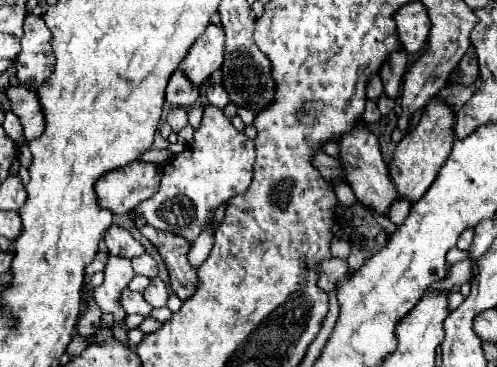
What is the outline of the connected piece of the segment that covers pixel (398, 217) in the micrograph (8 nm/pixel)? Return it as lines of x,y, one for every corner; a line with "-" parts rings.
407,198
397,200
397,202
395,202
395,206
393,206
393,212
387,216
388,219
400,226
407,218
409,211
411,210
411,204
413,204
413,202
409,202

